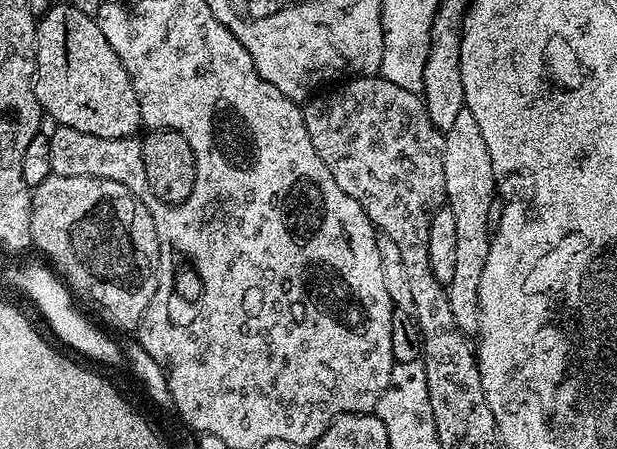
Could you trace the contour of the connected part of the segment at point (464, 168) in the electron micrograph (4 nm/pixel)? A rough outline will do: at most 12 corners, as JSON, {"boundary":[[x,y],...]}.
{"boundary":[[480,124],[444,132],[446,203],[456,220],[448,301],[477,332],[496,200]]}

